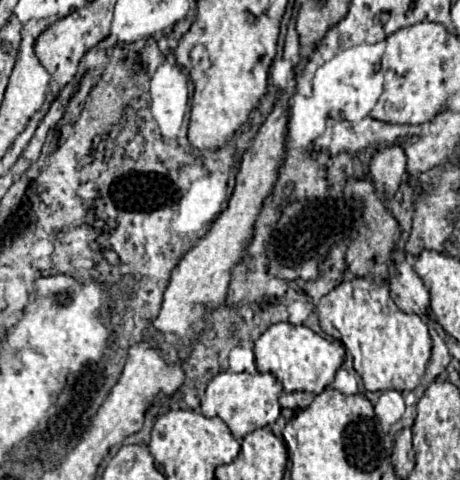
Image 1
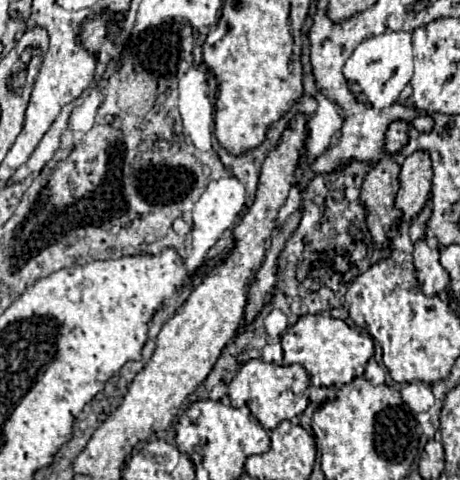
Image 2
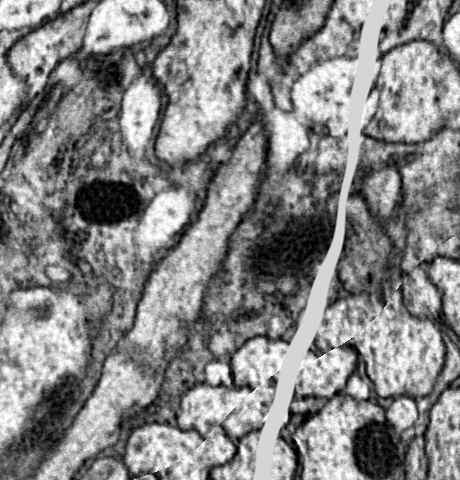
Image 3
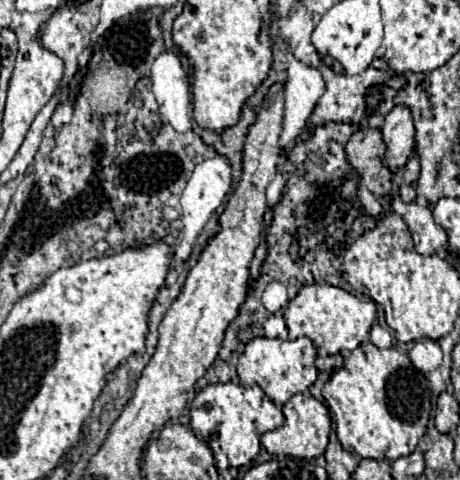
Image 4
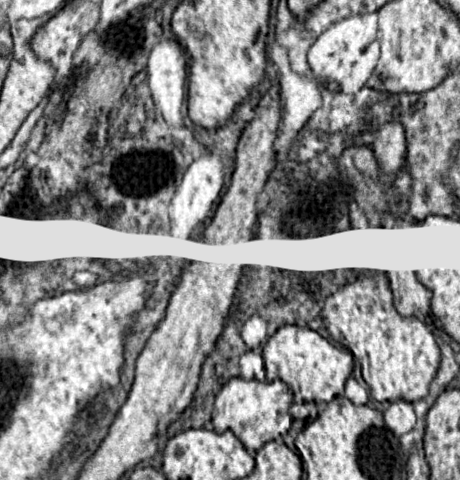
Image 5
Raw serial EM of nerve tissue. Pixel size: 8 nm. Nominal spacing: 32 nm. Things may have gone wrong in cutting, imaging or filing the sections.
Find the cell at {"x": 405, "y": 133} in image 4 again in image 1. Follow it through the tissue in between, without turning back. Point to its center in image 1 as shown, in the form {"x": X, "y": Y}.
{"x": 389, "y": 166}

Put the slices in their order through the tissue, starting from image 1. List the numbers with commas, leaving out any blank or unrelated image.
1, 3, 5, 4, 2

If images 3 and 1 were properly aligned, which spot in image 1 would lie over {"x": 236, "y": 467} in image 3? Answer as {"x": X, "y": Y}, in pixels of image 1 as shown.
{"x": 241, "y": 466}

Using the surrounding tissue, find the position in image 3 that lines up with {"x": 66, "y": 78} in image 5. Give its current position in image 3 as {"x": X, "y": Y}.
{"x": 39, "y": 98}

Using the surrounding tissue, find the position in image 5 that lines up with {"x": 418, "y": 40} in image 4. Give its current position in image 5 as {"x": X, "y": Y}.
{"x": 414, "y": 60}

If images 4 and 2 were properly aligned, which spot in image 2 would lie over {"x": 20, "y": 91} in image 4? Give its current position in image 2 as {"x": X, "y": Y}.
{"x": 46, "y": 87}

